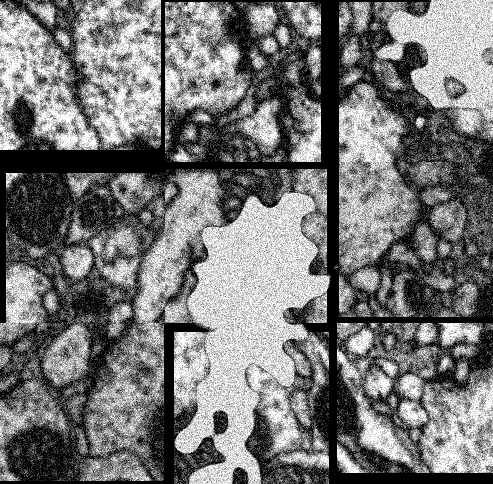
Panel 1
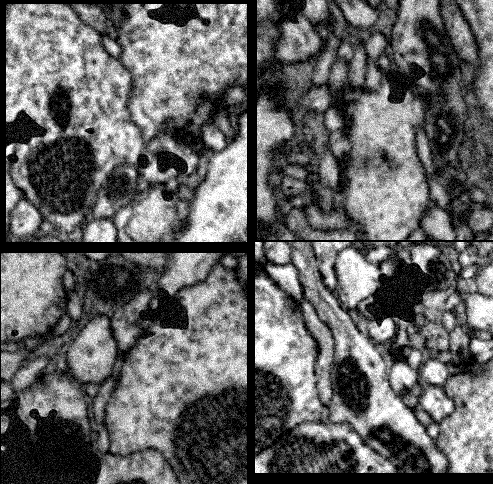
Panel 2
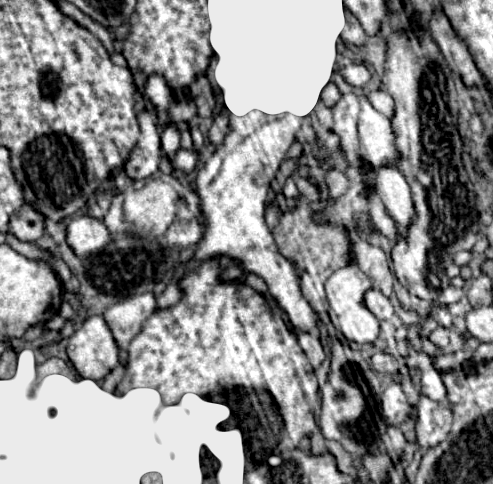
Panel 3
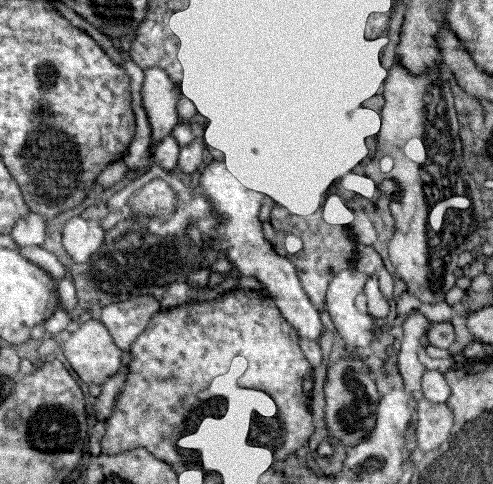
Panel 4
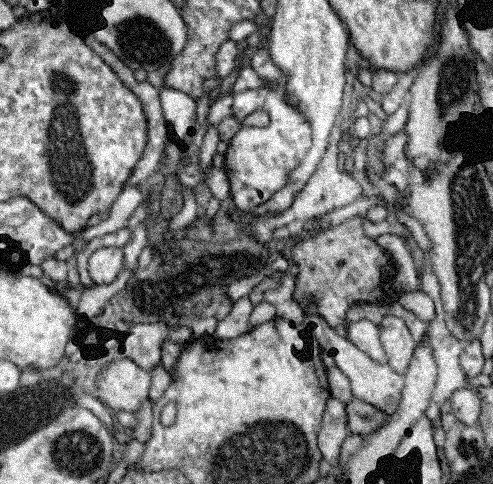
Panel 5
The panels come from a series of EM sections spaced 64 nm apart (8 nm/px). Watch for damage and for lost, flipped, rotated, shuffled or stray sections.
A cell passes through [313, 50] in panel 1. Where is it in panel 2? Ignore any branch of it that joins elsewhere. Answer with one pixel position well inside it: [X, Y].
[357, 66]

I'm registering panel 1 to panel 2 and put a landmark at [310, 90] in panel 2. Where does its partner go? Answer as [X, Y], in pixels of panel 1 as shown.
[263, 109]

